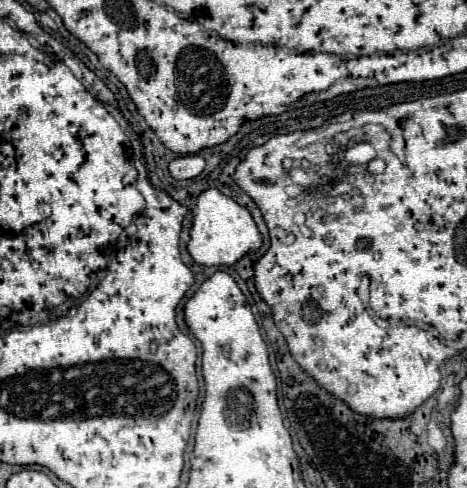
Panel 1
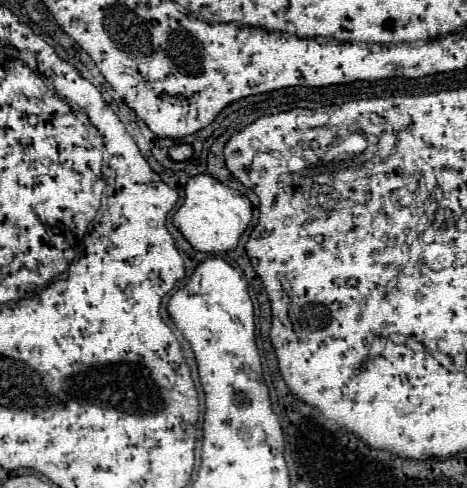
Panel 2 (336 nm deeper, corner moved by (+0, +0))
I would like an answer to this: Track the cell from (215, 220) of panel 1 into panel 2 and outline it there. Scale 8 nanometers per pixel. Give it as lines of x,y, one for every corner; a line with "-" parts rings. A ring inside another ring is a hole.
210,174
192,176
186,182
184,192
186,192
184,204
178,208
172,222
184,234
184,238
194,246
194,250
206,254
218,254
236,248
238,238
244,234
248,222
252,220
252,206
246,194
220,184

